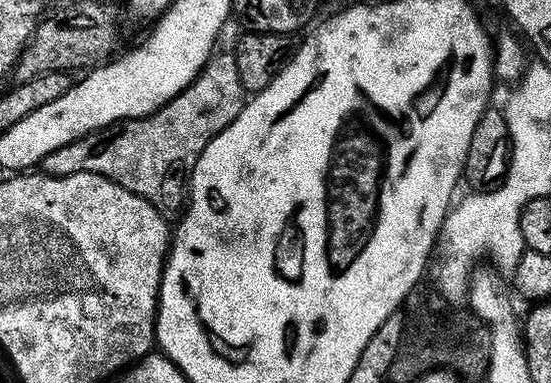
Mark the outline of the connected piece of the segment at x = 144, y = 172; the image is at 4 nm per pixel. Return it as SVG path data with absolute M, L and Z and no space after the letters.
M215 52L206 62L198 78L184 91L180 91L167 105L162 105L146 117L132 117L129 121L119 121L113 125L107 125L104 129L98 129L86 137L76 139L56 151L52 151L42 161L41 168L53 177L64 175L76 175L77 173L95 173L104 175L120 187L148 199L163 214L177 214L187 204L188 186L190 184L190 172L196 167L204 147L224 127L228 127L240 115L243 105L248 100L248 94L240 83L240 71L236 71L236 59L233 52Z

